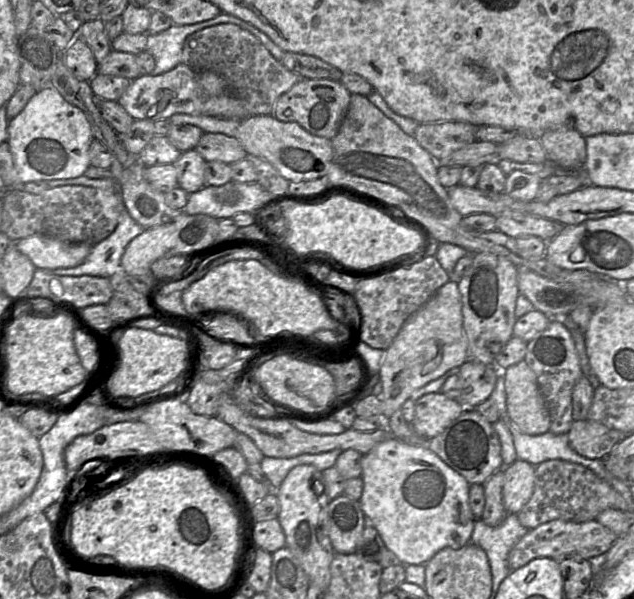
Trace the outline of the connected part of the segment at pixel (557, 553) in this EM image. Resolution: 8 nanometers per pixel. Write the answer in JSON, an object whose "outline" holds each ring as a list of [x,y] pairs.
{"outline":[[[552,520],[528,530],[509,552],[508,565],[512,571],[536,558],[551,558],[560,561],[567,557],[573,557],[598,561],[611,548],[617,537],[597,520],[587,522]]]}

